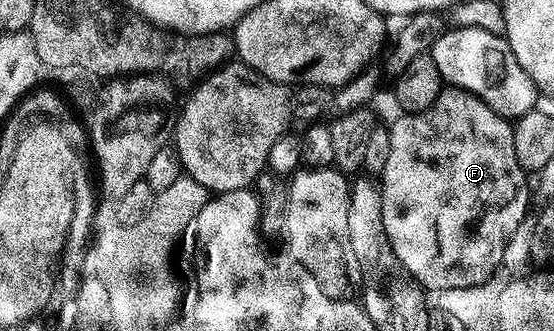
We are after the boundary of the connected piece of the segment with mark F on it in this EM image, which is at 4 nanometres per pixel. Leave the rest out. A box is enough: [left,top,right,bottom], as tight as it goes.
[379,86,529,293]

